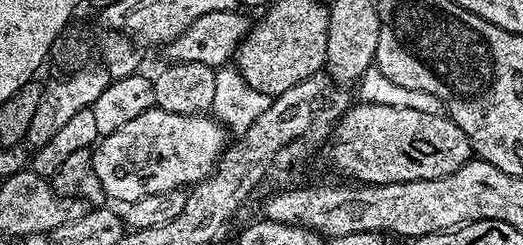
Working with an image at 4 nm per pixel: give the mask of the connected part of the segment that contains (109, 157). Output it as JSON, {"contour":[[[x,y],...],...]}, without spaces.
{"contour":[[[153,108],[142,112],[142,116],[134,116],[134,120],[122,124],[122,128],[103,135],[92,150],[92,167],[105,195],[109,199],[117,198],[120,204],[127,204],[142,200],[142,196],[154,196],[154,192],[188,188],[207,178],[226,149],[224,134],[225,127],[208,114],[179,114]]]}

